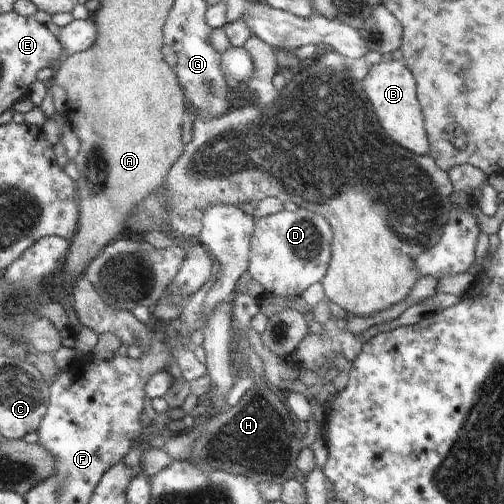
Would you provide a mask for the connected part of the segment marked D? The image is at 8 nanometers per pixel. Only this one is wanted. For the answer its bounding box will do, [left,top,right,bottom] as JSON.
[247,207,332,297]

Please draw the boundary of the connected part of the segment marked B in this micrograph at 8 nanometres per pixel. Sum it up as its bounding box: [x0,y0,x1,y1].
[362,59,430,156]

